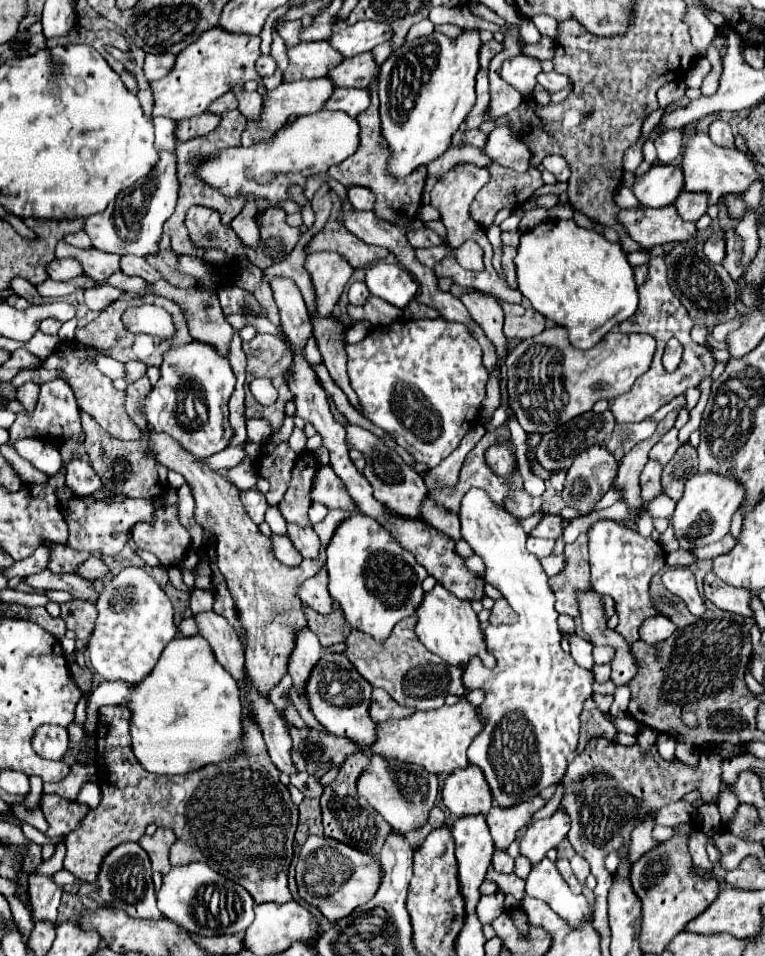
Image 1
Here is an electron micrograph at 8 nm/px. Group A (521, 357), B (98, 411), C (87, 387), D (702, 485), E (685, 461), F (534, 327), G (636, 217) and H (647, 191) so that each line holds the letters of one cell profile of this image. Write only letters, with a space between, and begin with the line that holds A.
A
B C
D
E
F
G
H

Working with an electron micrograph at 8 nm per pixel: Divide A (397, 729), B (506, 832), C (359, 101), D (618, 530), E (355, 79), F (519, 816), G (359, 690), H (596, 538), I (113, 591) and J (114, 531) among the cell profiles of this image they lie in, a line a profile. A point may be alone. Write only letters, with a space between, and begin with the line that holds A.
A
B F
C
D H
E
G
I
J

